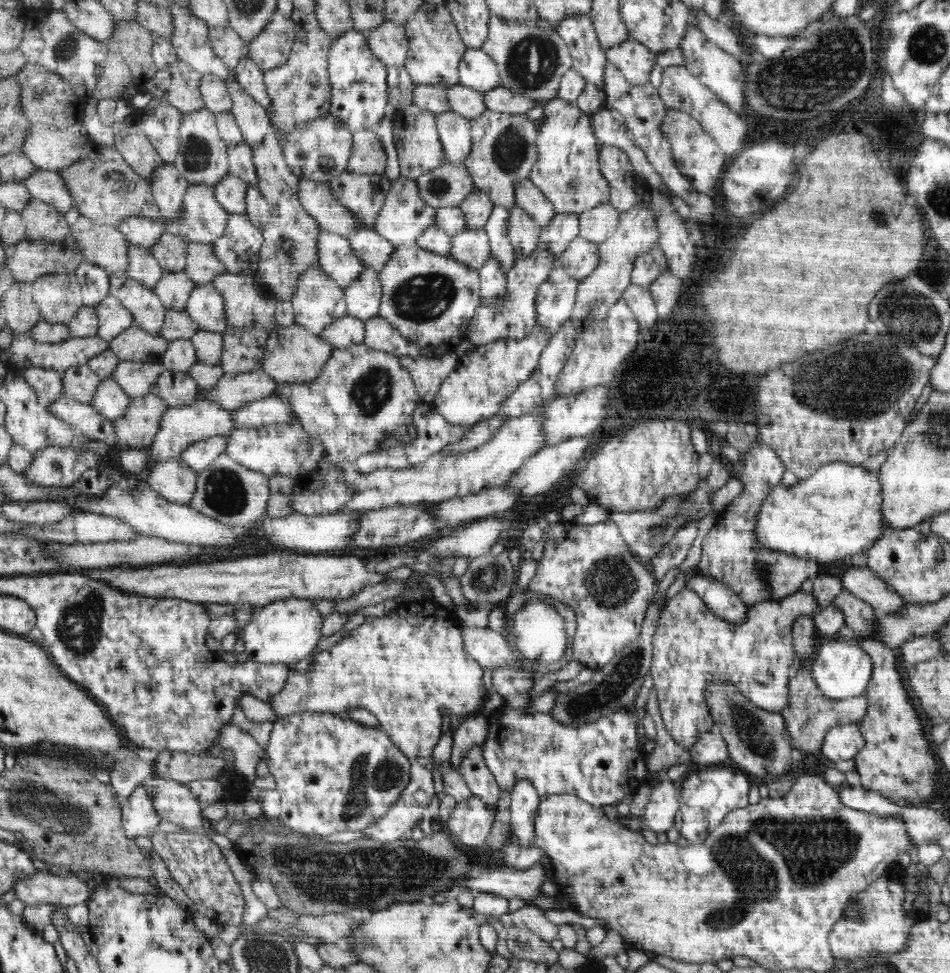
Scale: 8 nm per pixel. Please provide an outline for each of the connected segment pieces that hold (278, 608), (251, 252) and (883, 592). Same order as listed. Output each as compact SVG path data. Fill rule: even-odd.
M288 598L260 608L242 630L248 660L264 664L282 663L291 667L303 666L307 662L307 658L317 652L315 646L323 636L321 631L323 619L320 617L316 605L317 603L314 600Z
M229 213L226 228L212 243L217 258L224 263L226 272L246 275L256 272L263 245L263 231L254 226L246 214Z
M849 567L841 578L843 589L847 589L855 598L858 598L873 606L877 613L894 614L904 608L905 601L900 594L897 594L892 588L888 587L873 570L866 567Z

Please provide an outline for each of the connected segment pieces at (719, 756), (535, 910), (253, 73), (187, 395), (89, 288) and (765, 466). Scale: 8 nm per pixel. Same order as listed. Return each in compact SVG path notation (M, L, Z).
M716 730L702 734L688 751L691 760L698 766L715 766L729 757L728 745Z
M525 906L514 911L511 919L515 927L534 932L542 940L556 940L559 926L550 922L540 907Z
M249 56L245 60L241 59L234 71L236 80L242 85L243 91L264 107L270 116L270 113L273 112L271 110L272 100L266 92L263 71L254 64Z
M167 368L160 374L154 388L155 393L170 407L194 404L198 399L199 386L184 372L174 372Z
M87 261L80 263L76 273L78 282L80 283L83 306L98 306L104 300L104 297L109 295L110 274L99 266Z
M759 439L748 452L744 452L742 465L736 478L743 485L743 490L725 511L720 513L720 520L702 540L698 567L702 575L728 586L746 606L765 601L779 602L801 591L801 586L806 580L814 581L814 578L821 574L819 562L776 552L757 542L756 520L762 508L762 501L766 500L774 486L781 485L782 476L788 469L784 467L778 455Z

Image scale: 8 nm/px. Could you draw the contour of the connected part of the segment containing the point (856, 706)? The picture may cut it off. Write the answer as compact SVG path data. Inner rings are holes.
M809 667L800 668L796 676L788 682L788 690L789 703L780 710L780 715L786 721L792 747L803 754L818 751L830 728L858 723L866 714L866 694L839 701L828 699L814 682Z

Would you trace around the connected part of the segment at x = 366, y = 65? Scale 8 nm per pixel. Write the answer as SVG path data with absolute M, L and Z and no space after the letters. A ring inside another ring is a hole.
M352 29L348 30L346 34L338 36L329 48L327 59L330 87L332 87L330 115L338 118L342 123L346 123L352 134L359 129L376 130L376 126L378 126L382 117L390 111L387 100L387 66L379 58L376 58L368 47L366 34Z

